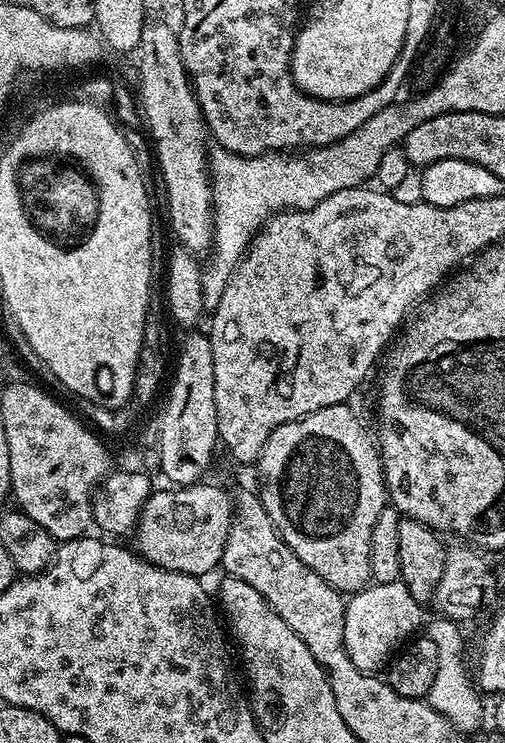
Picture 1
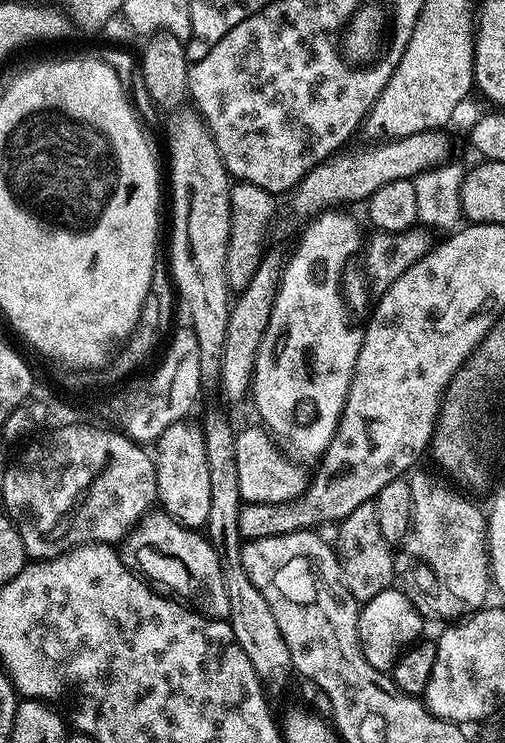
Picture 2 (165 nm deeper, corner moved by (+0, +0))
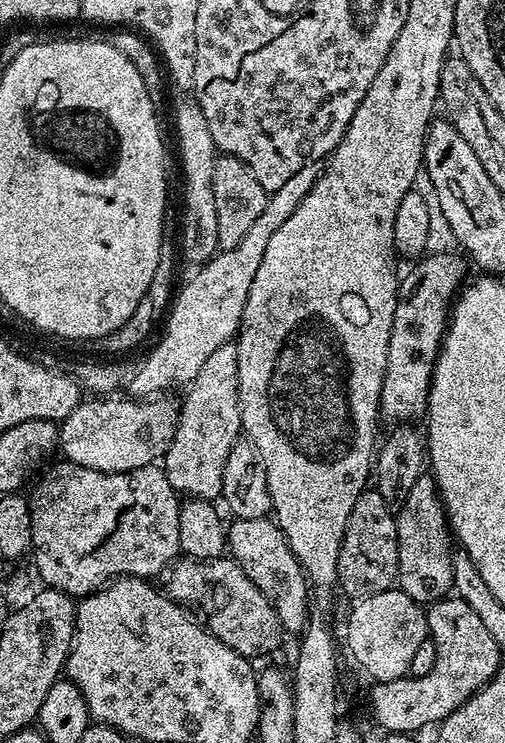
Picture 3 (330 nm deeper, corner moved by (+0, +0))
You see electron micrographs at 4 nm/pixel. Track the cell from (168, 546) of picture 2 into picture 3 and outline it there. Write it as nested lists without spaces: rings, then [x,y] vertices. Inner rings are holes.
[[[180,558],[171,565],[167,576],[168,599],[191,610],[195,619],[226,646],[230,646],[230,650],[249,658],[257,658],[260,654],[276,649],[284,638],[283,628],[272,604],[254,586],[254,582],[246,578],[235,560],[221,558],[215,562],[201,562]]]

